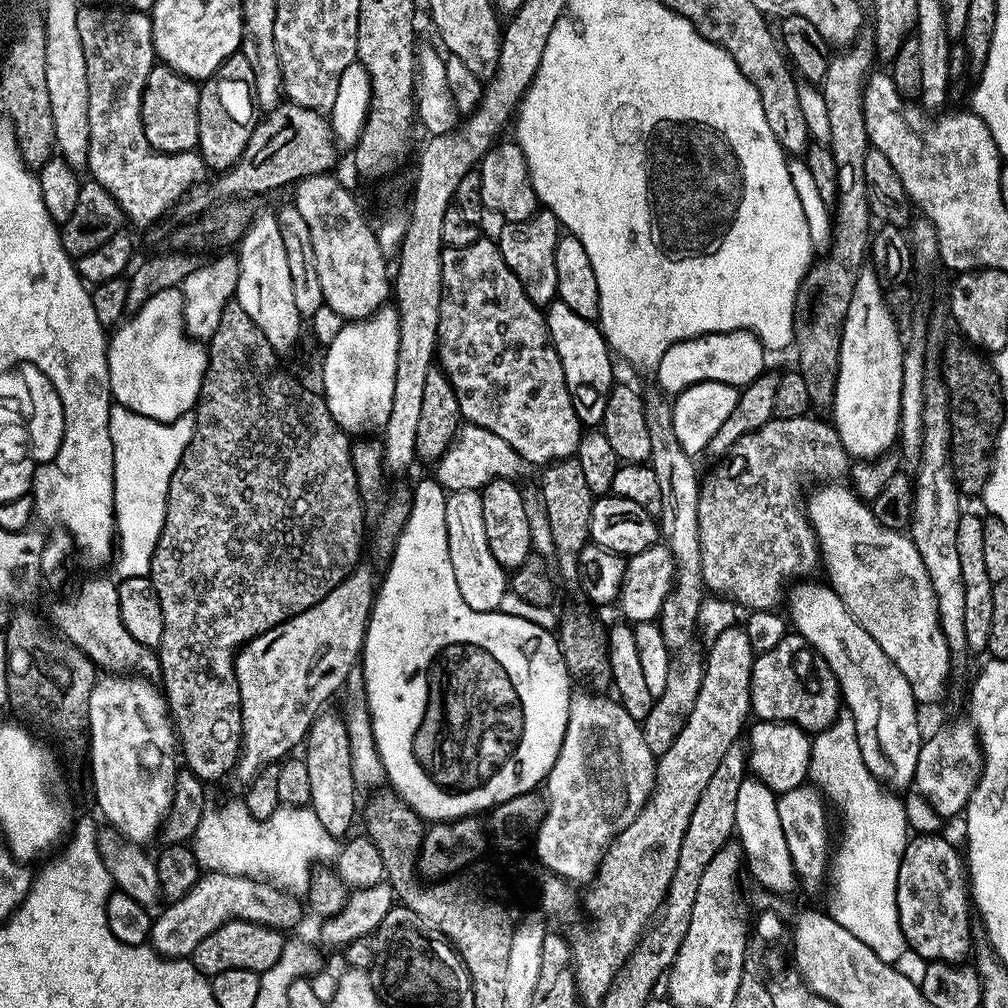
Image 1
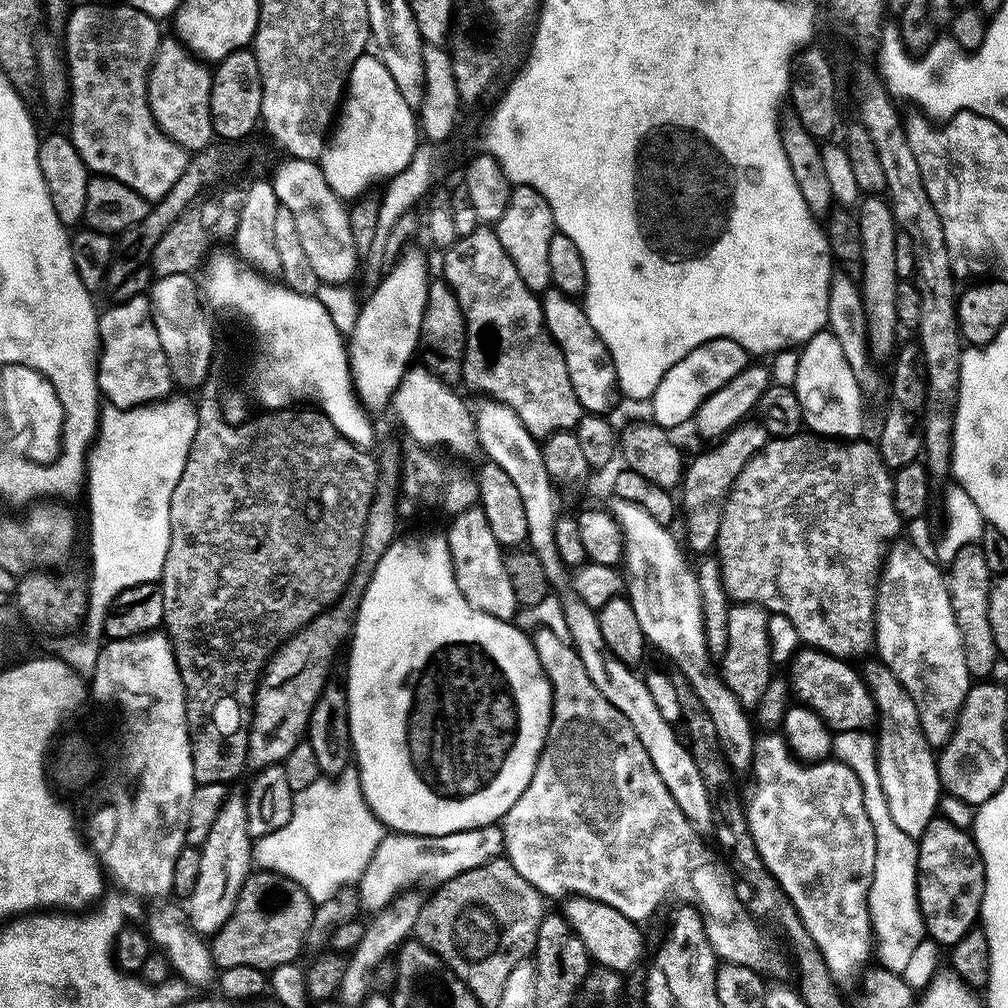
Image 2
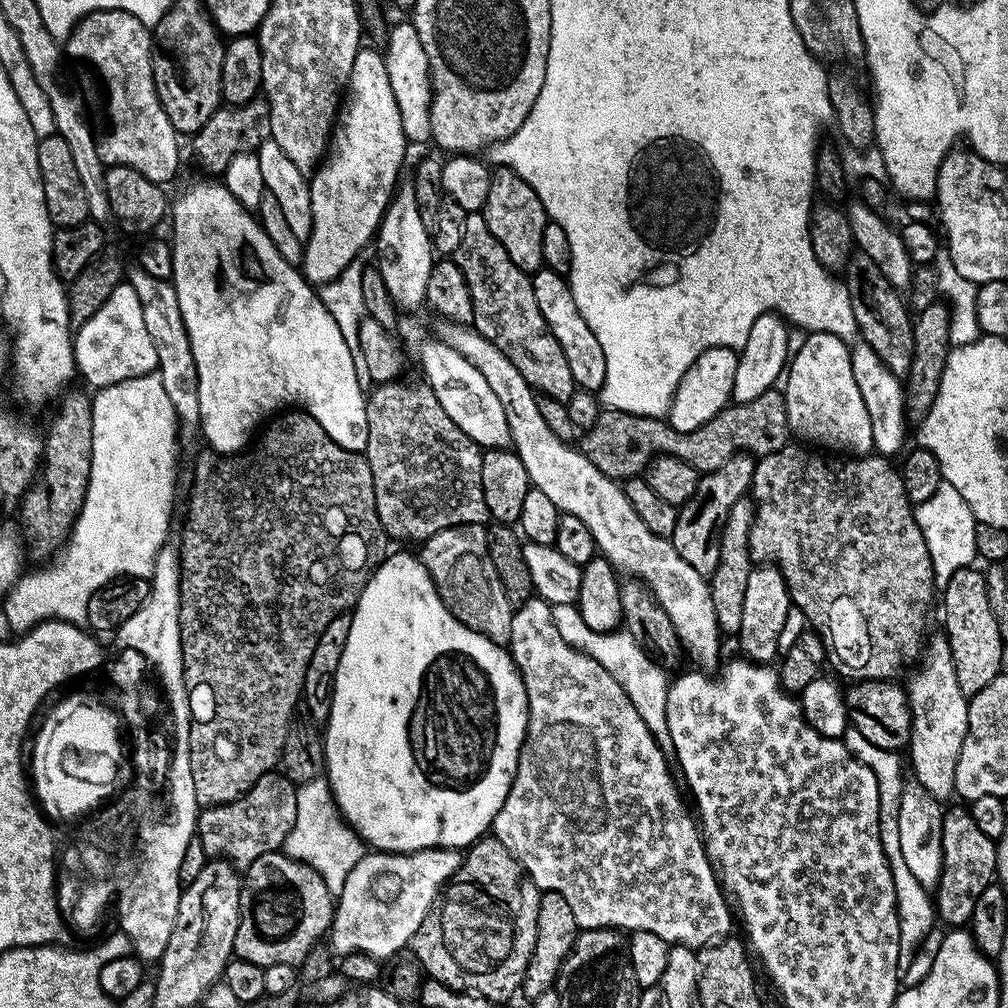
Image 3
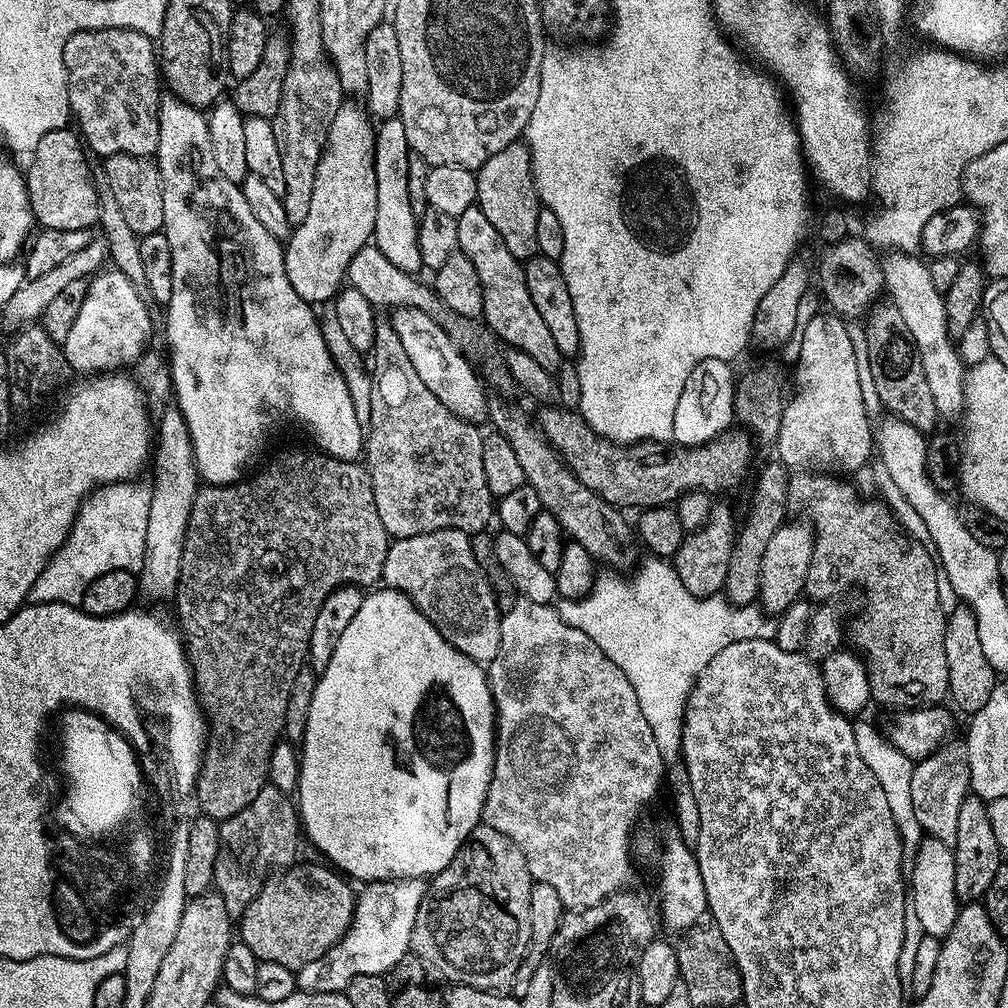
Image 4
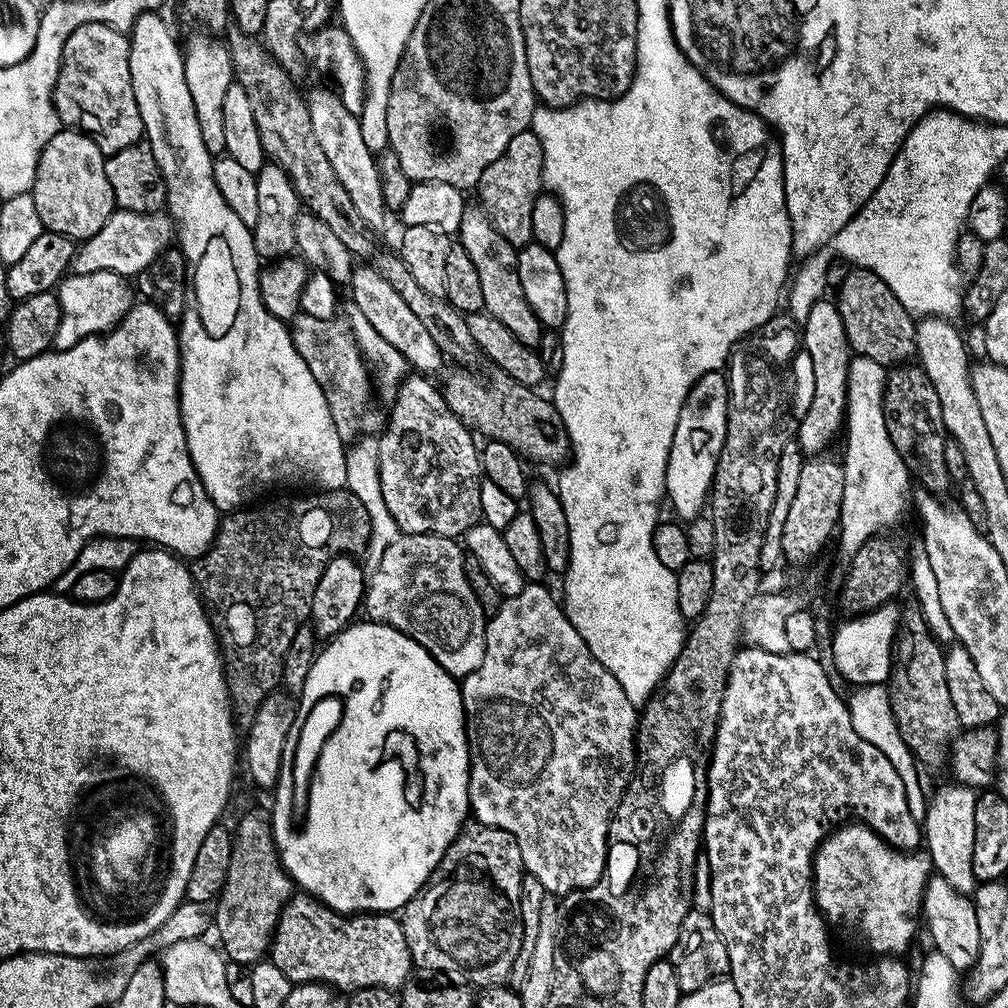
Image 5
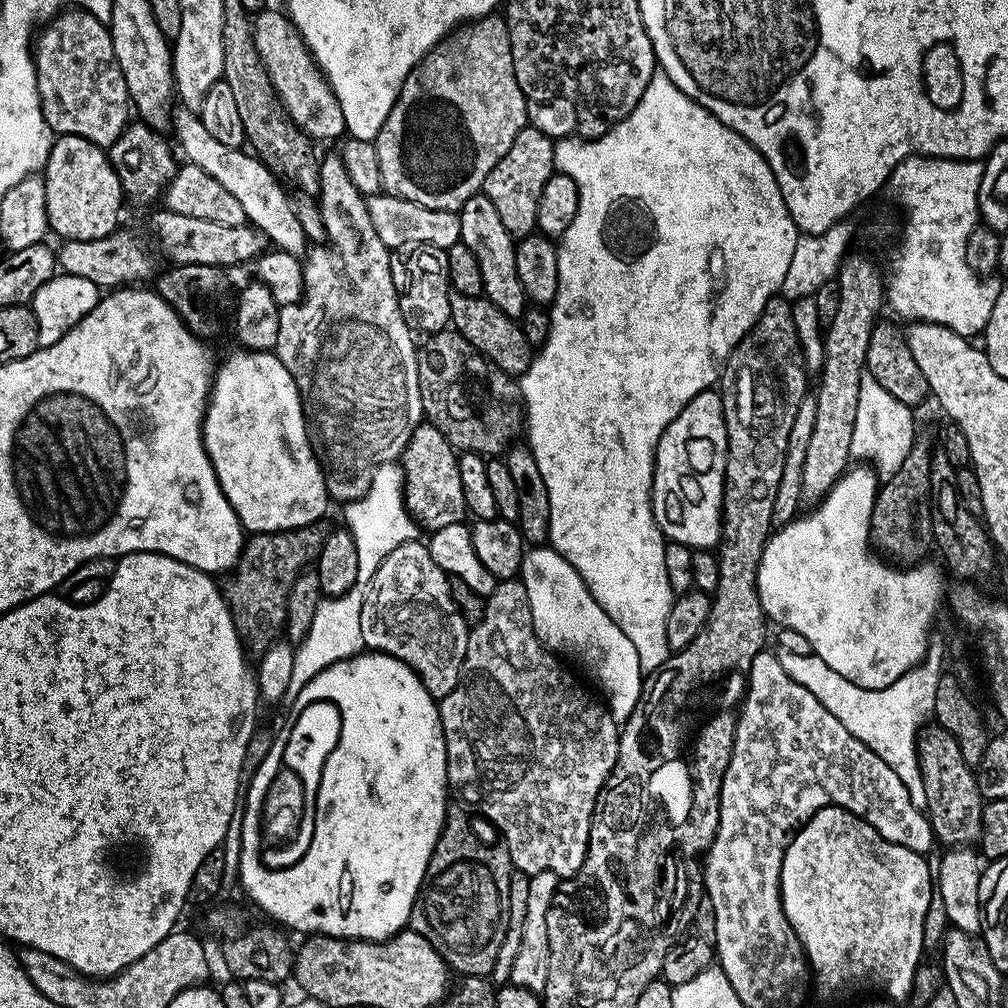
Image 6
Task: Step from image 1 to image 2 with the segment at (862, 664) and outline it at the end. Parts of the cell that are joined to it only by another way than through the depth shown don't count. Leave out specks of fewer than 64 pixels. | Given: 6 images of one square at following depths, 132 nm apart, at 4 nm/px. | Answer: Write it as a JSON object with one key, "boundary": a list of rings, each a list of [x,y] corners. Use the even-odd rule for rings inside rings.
{"boundary":[[[873,662],[862,668],[862,675],[876,703],[880,728],[880,736],[878,732],[875,737],[876,765],[878,782],[882,782],[882,794],[886,796],[886,807],[890,810],[890,818],[894,818],[894,826],[898,826],[902,834],[919,838],[938,815],[940,806],[942,789],[936,770],[937,753],[926,734],[922,734],[918,710],[910,694],[906,694],[892,671],[885,664]]]}

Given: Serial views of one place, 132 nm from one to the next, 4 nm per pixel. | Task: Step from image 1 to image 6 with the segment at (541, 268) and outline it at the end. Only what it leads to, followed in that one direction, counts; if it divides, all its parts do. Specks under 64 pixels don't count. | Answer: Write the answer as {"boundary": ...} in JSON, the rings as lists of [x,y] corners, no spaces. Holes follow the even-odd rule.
{"boundary":[[[525,126],[518,138],[514,138],[514,146],[510,146],[510,150],[506,150],[494,170],[486,174],[482,195],[490,198],[490,202],[502,217],[506,230],[510,230],[514,238],[530,236],[537,231],[538,198],[542,198],[542,186],[546,186],[546,182],[554,174],[555,149],[553,137],[537,128]]]}

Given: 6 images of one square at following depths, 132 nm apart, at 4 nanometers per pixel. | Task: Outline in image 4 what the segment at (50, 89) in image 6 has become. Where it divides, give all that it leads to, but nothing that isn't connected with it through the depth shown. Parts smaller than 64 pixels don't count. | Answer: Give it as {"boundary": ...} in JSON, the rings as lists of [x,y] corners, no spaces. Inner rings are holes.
{"boundary":[[[129,28],[75,32],[64,47],[64,65],[68,75],[68,106],[74,120],[80,123],[78,130],[87,147],[100,158],[114,154],[155,157],[160,141],[158,110],[162,86],[158,81],[158,52],[153,37]]]}

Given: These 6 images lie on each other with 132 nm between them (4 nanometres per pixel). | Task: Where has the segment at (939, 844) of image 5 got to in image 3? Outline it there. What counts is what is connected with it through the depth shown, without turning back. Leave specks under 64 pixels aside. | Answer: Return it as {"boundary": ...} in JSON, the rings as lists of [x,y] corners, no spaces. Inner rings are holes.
{"boundary":[[[943,634],[927,641],[919,661],[916,673],[906,683],[908,693],[908,705],[912,711],[912,738],[908,742],[906,755],[912,759],[911,775],[924,787],[934,799],[941,802],[955,793],[954,769],[958,766],[958,754],[962,754],[962,742],[966,742],[966,730],[968,729],[968,702],[969,697],[962,694],[958,687],[958,678],[954,674],[954,662],[950,654],[948,638]]]}

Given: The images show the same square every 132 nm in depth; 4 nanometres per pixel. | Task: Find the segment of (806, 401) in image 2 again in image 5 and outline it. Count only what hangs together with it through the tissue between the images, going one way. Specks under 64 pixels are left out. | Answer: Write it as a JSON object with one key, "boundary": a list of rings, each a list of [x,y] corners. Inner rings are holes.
{"boundary":[[[825,298],[814,302],[810,314],[802,321],[802,348],[808,351],[808,360],[812,363],[812,397],[808,400],[808,409],[800,420],[800,425],[795,425],[794,440],[799,444],[800,451],[804,454],[820,454],[836,435],[841,435],[845,427],[845,408],[847,406],[847,370],[850,359],[850,349],[846,330],[842,326],[842,314],[838,314],[835,303]]]}

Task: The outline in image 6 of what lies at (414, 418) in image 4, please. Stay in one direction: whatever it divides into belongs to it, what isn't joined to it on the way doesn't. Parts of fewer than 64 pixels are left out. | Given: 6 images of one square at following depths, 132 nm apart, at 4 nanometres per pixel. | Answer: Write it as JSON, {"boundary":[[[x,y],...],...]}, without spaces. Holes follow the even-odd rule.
{"boundary":[[[422,422],[400,459],[404,470],[404,505],[408,515],[428,532],[461,523],[466,516],[465,495],[459,477],[457,451],[435,424]]]}

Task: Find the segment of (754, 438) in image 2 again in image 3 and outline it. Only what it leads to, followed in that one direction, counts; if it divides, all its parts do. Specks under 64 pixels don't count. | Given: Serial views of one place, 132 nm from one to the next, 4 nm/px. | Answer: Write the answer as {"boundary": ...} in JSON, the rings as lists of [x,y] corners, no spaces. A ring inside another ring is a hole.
{"boundary":[[[739,452],[734,458],[718,466],[718,470],[703,473],[692,497],[686,503],[679,505],[678,522],[670,538],[672,545],[693,570],[698,570],[698,574],[706,578],[711,578],[718,566],[720,529],[723,528],[730,510],[734,507],[734,502],[743,500],[749,495],[756,462],[757,457],[747,452]]]}

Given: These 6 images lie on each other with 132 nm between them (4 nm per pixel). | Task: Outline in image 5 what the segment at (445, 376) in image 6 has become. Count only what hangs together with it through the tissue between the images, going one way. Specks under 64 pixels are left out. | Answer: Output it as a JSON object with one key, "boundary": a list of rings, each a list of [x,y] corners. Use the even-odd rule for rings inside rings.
{"boundary":[[[460,366],[445,378],[442,393],[450,410],[467,426],[488,440],[506,442],[525,461],[541,460],[560,466],[569,459],[570,445],[562,418],[547,395],[514,382],[505,372],[489,371],[489,376],[475,376]]]}

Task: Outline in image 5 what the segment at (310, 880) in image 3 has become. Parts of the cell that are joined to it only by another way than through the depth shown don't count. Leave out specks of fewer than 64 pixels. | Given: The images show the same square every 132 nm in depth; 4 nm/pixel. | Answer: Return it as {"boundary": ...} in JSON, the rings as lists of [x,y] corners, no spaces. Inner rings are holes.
{"boundary":[[[296,894],[280,911],[276,928],[272,932],[270,959],[293,986],[297,984],[327,984],[333,990],[341,988],[351,994],[360,988],[387,988],[399,990],[413,975],[412,955],[406,946],[406,934],[399,919],[392,914],[345,914],[327,908],[307,894]]]}

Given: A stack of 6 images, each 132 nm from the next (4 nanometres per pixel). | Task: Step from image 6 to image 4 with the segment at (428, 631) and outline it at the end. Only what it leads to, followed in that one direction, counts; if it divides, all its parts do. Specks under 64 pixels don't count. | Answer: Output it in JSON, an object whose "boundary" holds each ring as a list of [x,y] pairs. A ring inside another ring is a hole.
{"boundary":[[[440,529],[418,537],[393,539],[388,545],[382,580],[387,587],[395,588],[410,597],[416,609],[448,639],[450,646],[454,646],[471,660],[487,662],[494,658],[494,654],[498,654],[502,614],[496,605],[492,587],[488,585],[484,571],[474,558],[468,534],[456,529]]]}

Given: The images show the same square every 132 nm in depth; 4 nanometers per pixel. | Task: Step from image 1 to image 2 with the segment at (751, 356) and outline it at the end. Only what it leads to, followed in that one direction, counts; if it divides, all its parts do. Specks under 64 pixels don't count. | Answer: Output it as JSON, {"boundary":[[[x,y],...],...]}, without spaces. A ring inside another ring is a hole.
{"boundary":[[[708,340],[699,344],[662,374],[661,381],[650,398],[651,419],[669,430],[675,430],[687,420],[689,423],[705,397],[730,382],[730,378],[748,367],[749,363],[750,354],[733,340]]]}

